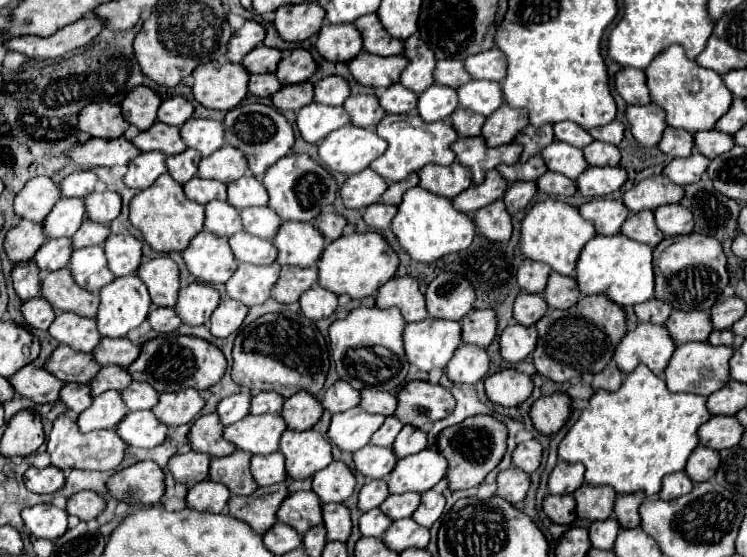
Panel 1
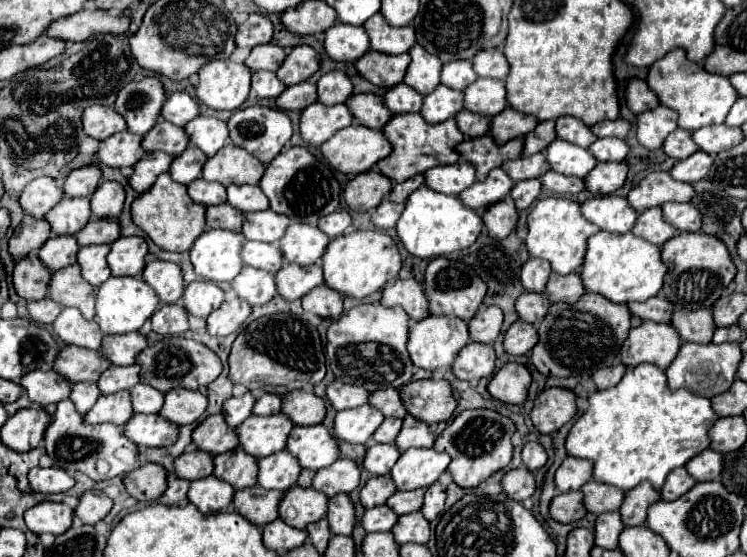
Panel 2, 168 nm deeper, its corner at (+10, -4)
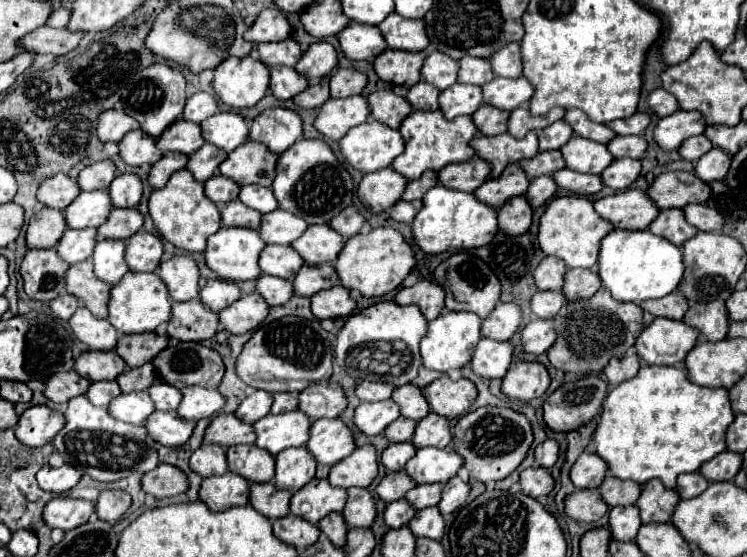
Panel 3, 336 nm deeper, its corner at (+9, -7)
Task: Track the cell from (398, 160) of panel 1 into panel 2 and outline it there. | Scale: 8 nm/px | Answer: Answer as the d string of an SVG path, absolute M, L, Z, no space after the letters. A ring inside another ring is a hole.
M406 113L406 115L394 115L382 129L382 133L386 135L386 139L392 145L392 153L388 157L384 157L382 161L378 161L378 171L382 175L386 175L392 183L402 183L406 181L410 175L416 173L424 173L430 167L436 165L448 165L448 163L456 163L458 161L458 153L456 153L456 145L458 141L464 139L464 135L458 131L454 119L448 119L446 123L438 123L438 125L430 125L422 119L420 113Z

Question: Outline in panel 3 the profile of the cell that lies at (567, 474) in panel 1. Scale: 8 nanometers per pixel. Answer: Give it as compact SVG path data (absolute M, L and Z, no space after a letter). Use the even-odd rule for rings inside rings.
M585 450L573 464L571 480L577 488L597 488L601 486L607 470L609 466L599 454L595 454L593 450Z

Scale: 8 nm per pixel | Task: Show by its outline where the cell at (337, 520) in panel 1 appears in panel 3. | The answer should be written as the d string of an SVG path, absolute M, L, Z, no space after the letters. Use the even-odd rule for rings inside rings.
M349 488L347 490L349 498L343 508L343 516L347 518L349 526L371 526L375 516L377 516L377 506L375 498L367 488Z

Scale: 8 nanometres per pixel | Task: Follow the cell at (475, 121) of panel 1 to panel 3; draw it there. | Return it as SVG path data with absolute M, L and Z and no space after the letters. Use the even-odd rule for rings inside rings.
M483 104L483 106L473 114L473 122L475 122L475 126L479 128L481 134L485 134L485 136L497 136L497 134L507 132L509 114L511 114L511 112L507 112L507 110L499 110L499 108L495 108L495 106Z

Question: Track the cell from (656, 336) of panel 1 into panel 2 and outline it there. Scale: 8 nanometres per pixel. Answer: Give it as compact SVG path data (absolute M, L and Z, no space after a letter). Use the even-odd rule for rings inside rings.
M644 321L642 325L630 329L628 339L622 343L620 359L626 367L652 363L664 371L676 357L678 347L678 333L670 325Z

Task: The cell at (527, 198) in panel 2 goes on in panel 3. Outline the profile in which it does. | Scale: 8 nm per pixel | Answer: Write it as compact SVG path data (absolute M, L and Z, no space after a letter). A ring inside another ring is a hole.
M539 176L539 178L531 180L531 186L525 196L533 208L539 208L545 202L549 202L555 194L557 194L557 184L555 184L553 176Z

